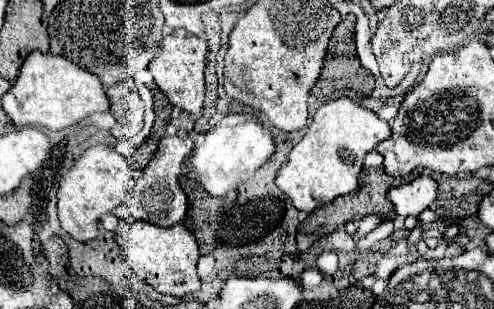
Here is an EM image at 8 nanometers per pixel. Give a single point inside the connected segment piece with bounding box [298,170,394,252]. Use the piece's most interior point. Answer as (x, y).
(370, 198)

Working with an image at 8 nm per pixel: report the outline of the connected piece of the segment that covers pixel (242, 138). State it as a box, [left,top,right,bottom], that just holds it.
[190,114,276,196]

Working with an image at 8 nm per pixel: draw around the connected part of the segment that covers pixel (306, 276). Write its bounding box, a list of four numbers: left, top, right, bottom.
[297,269,324,289]

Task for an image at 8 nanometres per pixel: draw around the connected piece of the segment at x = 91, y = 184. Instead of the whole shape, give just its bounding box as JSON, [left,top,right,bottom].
[58,146,146,242]

